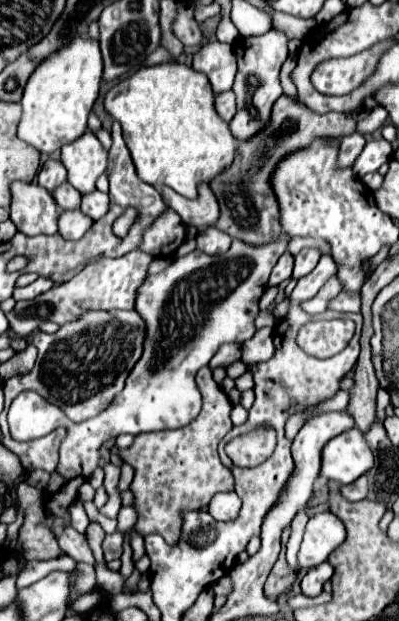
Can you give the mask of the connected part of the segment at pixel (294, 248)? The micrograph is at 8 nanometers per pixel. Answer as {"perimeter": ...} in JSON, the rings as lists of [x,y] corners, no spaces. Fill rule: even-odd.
{"perimeter":[[[293,237],[287,245],[287,253],[291,255],[297,255],[301,249],[305,247],[319,247],[321,253],[329,253],[329,245],[322,239],[311,238],[311,237]]]}

